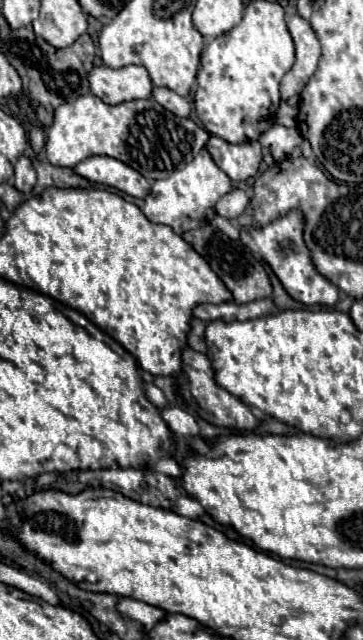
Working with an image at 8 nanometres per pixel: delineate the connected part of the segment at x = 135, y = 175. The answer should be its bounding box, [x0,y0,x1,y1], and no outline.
[75,156,149,198]

